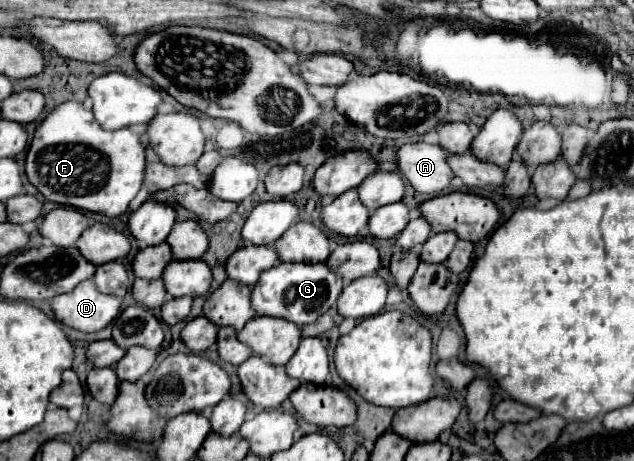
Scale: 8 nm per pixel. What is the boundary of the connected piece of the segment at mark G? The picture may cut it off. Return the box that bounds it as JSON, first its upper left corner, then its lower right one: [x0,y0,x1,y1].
[253,263,343,325]

